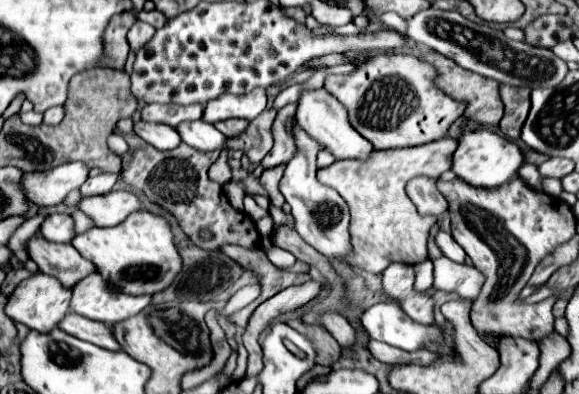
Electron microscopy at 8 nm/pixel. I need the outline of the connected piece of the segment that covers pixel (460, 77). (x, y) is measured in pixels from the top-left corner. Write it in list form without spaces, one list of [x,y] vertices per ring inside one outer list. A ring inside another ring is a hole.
[[[424,52],[424,54],[420,54],[418,58],[420,58],[422,62],[428,62],[428,64],[438,72],[438,76],[434,78],[434,82],[436,82],[436,86],[438,86],[444,94],[448,94],[448,96],[452,96],[454,100],[466,104],[464,118],[474,120],[474,122],[478,122],[478,124],[482,124],[482,126],[496,126],[496,124],[500,122],[500,118],[502,118],[502,114],[504,114],[504,104],[502,104],[502,100],[500,100],[500,96],[498,96],[498,82],[496,82],[496,80],[488,80],[488,78],[476,74],[476,72],[464,70],[464,68],[456,66],[456,62],[444,58],[442,54]]]

